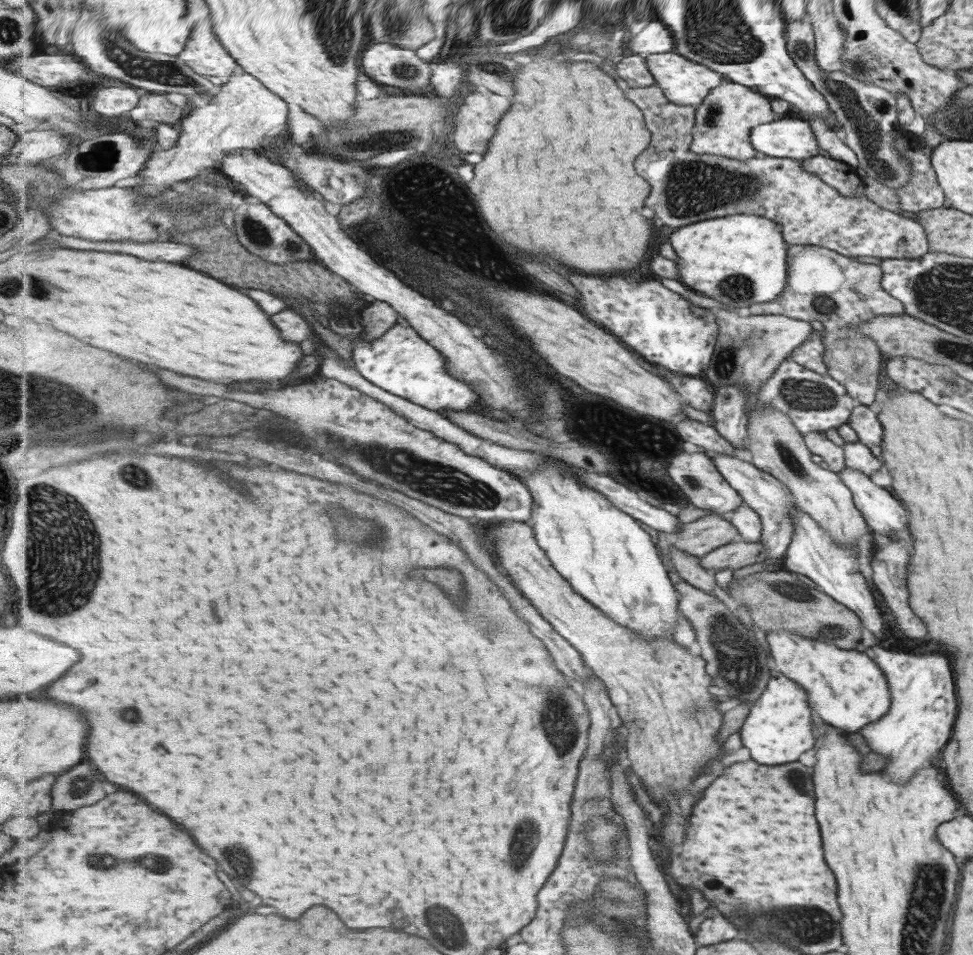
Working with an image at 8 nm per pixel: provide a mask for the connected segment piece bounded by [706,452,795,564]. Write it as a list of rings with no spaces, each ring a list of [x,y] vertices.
[[[713,452],[706,453],[711,456],[715,467],[722,473],[731,488],[734,488],[742,497],[742,502],[756,512],[761,521],[761,534],[758,542],[763,545],[768,558],[771,558],[776,564],[780,563],[792,535],[790,510],[795,509],[792,494],[782,482],[773,478],[769,473],[755,468],[750,462],[739,460],[734,456]]]

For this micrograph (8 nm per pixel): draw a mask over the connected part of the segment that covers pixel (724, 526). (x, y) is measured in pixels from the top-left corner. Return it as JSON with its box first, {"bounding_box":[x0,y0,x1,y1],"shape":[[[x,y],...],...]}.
{"bounding_box":[670,512,738,557],"shape":[[[711,512],[682,527],[670,535],[671,544],[679,550],[696,557],[706,555],[714,548],[731,542],[738,531],[727,517]]]}

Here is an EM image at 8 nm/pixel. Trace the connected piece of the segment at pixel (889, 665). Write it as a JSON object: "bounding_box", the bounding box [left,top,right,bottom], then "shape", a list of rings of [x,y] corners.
{"bounding_box":[858,644,957,784],"shape":[[[884,644],[871,646],[864,652],[882,669],[892,692],[892,703],[887,714],[877,722],[867,724],[858,733],[871,753],[879,754],[887,760],[881,773],[895,780],[895,784],[903,784],[916,773],[917,768],[925,764],[925,760],[933,758],[951,736],[957,700],[949,662],[941,654],[915,656],[892,652]]]}

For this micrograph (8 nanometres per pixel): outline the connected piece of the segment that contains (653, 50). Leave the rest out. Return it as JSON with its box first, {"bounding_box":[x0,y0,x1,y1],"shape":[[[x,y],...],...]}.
{"bounding_box":[626,19,676,56],"shape":[[[651,19],[650,22],[651,24],[648,23],[640,33],[626,41],[627,52],[645,56],[674,52],[676,39],[672,30],[661,20]]]}

